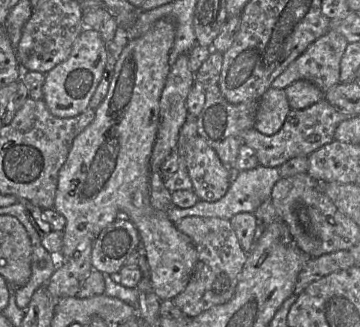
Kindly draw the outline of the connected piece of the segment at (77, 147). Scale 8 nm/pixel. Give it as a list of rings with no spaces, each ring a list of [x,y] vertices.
[[[162,18],[156,21],[153,27],[145,35],[130,40],[123,48],[120,55],[118,56],[108,93],[103,102],[95,109],[94,120],[74,139],[68,157],[61,169],[59,170],[58,185],[53,208],[66,218],[66,227],[63,230],[63,241],[61,249],[64,260],[67,260],[73,256],[74,252],[77,250],[77,246],[85,237],[97,237],[104,228],[106,228],[109,224],[117,219],[124,219],[125,217],[126,219],[131,220],[139,231],[141,246],[144,250],[150,268],[150,280],[152,283],[152,287],[155,294],[161,301],[173,300],[179,293],[181,293],[186,288],[197,264],[197,250],[192,240],[186,234],[177,229],[176,225],[168,218],[167,212],[156,210],[151,205],[150,200],[150,159],[156,140],[159,124],[160,97],[166,84],[168,74],[170,72],[169,54],[174,44],[175,35],[175,20],[173,18]]]

